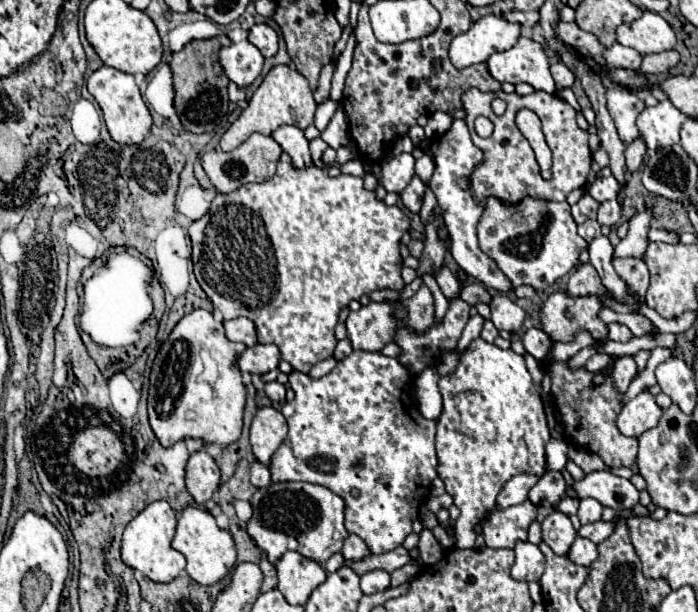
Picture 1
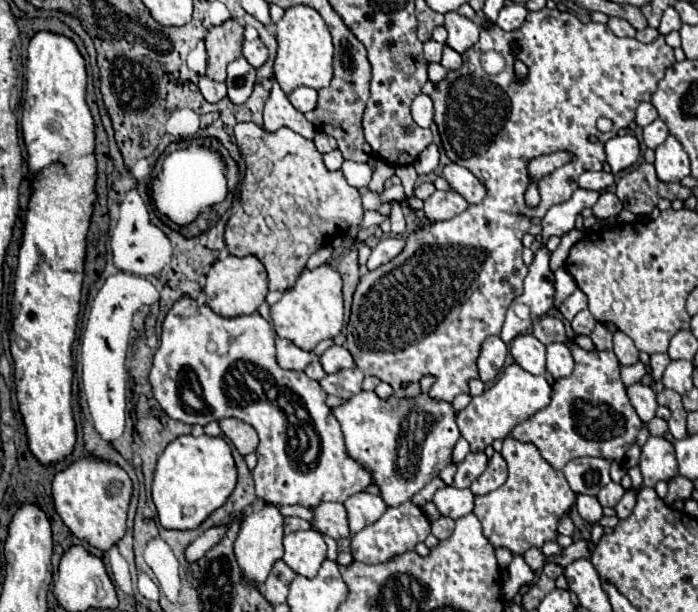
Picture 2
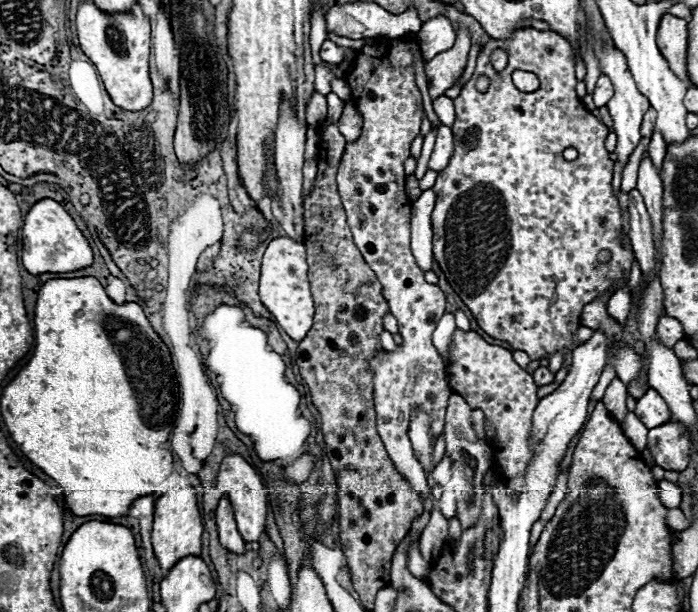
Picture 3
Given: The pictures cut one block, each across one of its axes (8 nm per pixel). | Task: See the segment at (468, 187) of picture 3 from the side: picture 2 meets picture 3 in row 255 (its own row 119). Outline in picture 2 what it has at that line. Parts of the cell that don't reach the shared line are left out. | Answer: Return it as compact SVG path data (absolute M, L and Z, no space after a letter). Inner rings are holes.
M550 8L528 12L522 28L514 32L504 32L496 24L482 28L480 40L468 48L462 58L462 66L448 72L430 94L434 102L434 122L446 156L482 180L486 196L480 204L468 206L466 212L450 220L424 224L406 238L406 248L394 260L366 272L354 292L348 322L346 348L354 356L356 366L366 376L378 376L382 382L388 382L398 398L418 396L422 392L420 378L424 376L434 376L434 384L428 390L434 400L452 402L458 394L468 392L468 380L478 378L476 358L484 338L500 332L506 308L522 294L522 280L526 278L526 264L522 262L522 236L536 236L542 232L542 226L534 224L532 218L540 220L554 204L566 202L578 188L576 180L582 172L598 172L604 168L604 142L614 138L620 128L628 128L634 120L638 104L650 102L664 70L676 62L672 48L664 42L664 36L658 36L650 44L642 44L636 38L618 38L606 24L582 24L574 14ZM512 42L518 44L518 54L512 52ZM486 50L496 50L506 60L506 68L496 76L486 74L480 66L480 56ZM518 58L528 66L526 82L516 82L514 78L514 62ZM600 116L614 122L614 128L606 134L596 128ZM590 136L598 136L598 142L590 142ZM558 150L572 152L576 160L538 180L542 202L538 208L528 208L524 204L524 192L532 182L528 162L536 156Z

